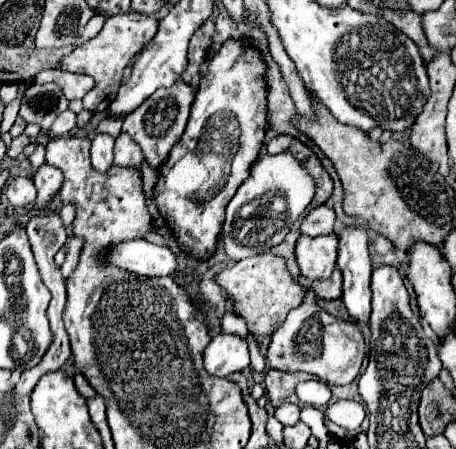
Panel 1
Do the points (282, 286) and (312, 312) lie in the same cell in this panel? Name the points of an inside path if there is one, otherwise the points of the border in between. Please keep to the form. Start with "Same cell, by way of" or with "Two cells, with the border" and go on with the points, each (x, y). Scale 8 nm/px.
Two cells, with the border (282, 323), (286, 320), (288, 313), (297, 306), (300, 306), (301, 302), (305, 299), (305, 294), (307, 293), (306, 283)

